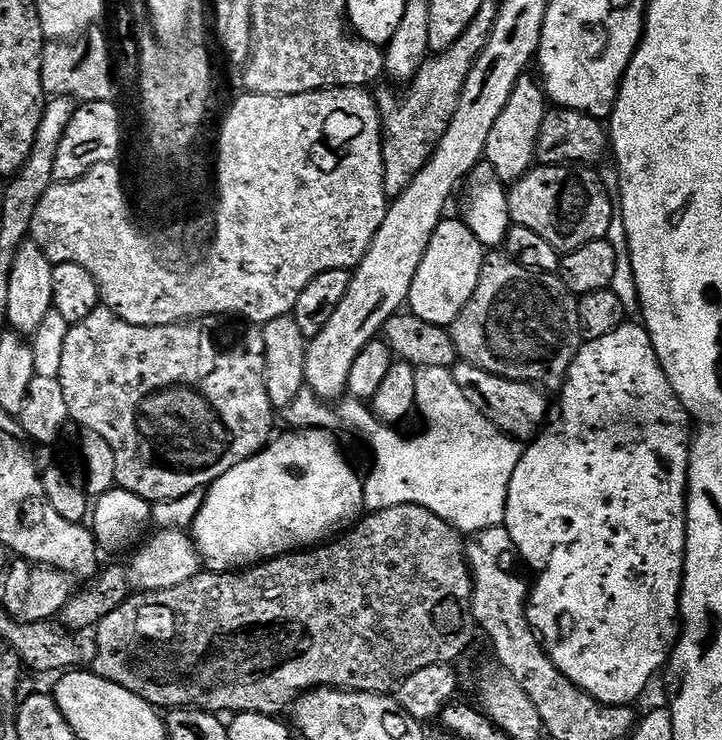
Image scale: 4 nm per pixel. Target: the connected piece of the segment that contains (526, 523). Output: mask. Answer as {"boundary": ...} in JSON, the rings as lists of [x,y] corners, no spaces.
{"boundary":[[[626,322],[618,330],[606,334],[606,338],[587,341],[576,353],[560,394],[560,413],[556,416],[560,424],[549,423],[548,432],[541,431],[531,441],[532,449],[521,455],[514,478],[510,478],[503,527],[507,528],[510,538],[514,538],[516,551],[523,563],[525,560],[537,572],[536,584],[534,580],[530,588],[528,621],[535,628],[556,669],[602,706],[628,706],[633,703],[631,700],[638,699],[647,690],[652,675],[663,664],[669,663],[678,639],[680,586],[684,582],[684,551],[688,541],[690,420],[658,362],[650,334],[640,322]]]}

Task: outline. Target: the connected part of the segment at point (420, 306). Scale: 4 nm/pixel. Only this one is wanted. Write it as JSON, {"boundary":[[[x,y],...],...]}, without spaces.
{"boundary":[[[461,219],[441,220],[440,225],[434,230],[434,238],[430,238],[430,246],[426,246],[426,254],[410,286],[407,307],[411,315],[422,318],[422,322],[430,322],[439,328],[451,326],[458,318],[462,306],[470,302],[474,294],[474,286],[478,286],[485,255],[485,247],[474,238],[474,234]]]}

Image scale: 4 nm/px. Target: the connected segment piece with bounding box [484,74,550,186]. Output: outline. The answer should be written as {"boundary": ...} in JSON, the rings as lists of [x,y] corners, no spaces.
{"boundary":[[[525,74],[518,78],[510,94],[510,102],[506,102],[506,110],[498,114],[494,127],[490,129],[490,138],[486,138],[484,160],[494,166],[498,178],[505,186],[511,186],[517,180],[521,180],[526,173],[532,171],[537,163],[538,130],[542,130],[544,113],[550,108],[543,87],[537,81],[535,84],[530,77],[531,75]]]}

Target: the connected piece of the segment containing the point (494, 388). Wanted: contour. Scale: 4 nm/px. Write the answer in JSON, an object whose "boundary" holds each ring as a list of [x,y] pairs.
{"boundary":[[[463,362],[453,364],[451,369],[454,382],[458,384],[458,390],[462,390],[466,402],[473,404],[495,428],[500,428],[521,442],[537,435],[538,429],[545,423],[544,415],[548,412],[548,400],[544,397],[547,395],[537,385],[507,380]]]}

